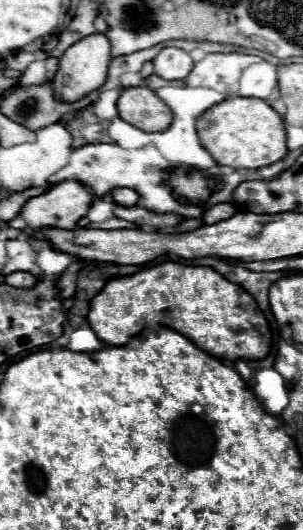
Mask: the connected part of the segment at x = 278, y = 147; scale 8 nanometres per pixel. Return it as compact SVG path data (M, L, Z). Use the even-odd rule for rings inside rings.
M227 98L211 106L197 122L197 134L211 158L229 168L257 170L287 156L285 126L281 116L259 98Z

